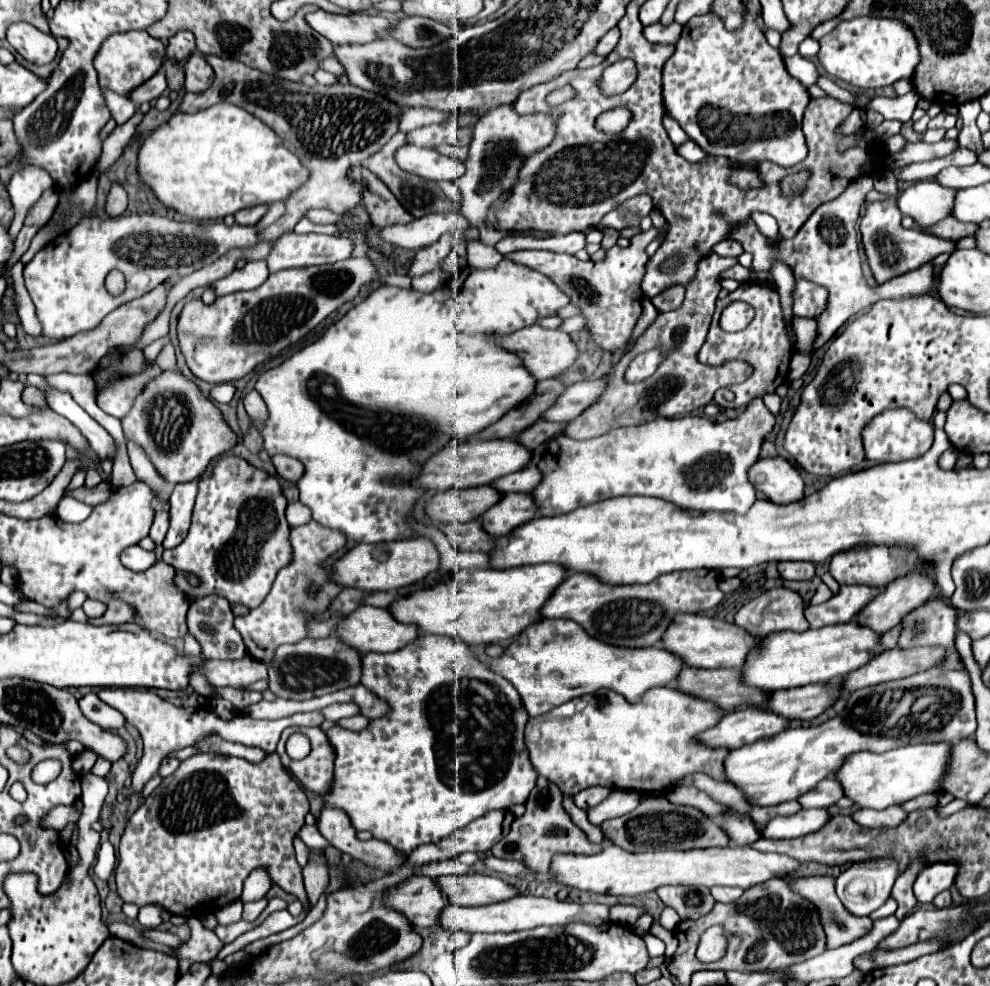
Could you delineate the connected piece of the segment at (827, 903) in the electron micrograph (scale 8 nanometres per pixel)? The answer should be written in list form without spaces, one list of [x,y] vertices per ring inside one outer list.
[[[810,876],[792,878],[788,882],[792,882],[792,888],[798,894],[808,898],[810,902],[816,902],[816,908],[820,910],[820,920],[824,922],[824,932],[828,932],[828,946],[850,944],[872,930],[872,920],[868,920],[866,916],[852,916],[842,906],[840,898],[834,892],[834,878]]]

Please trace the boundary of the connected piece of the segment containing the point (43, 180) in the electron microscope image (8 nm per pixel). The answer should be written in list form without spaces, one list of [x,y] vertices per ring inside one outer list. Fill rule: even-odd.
[[[26,166],[18,172],[12,174],[12,178],[6,184],[8,196],[14,204],[14,222],[10,226],[12,234],[18,234],[22,224],[24,224],[24,216],[26,210],[40,198],[40,194],[48,188],[54,188],[54,180],[52,176],[38,166]]]

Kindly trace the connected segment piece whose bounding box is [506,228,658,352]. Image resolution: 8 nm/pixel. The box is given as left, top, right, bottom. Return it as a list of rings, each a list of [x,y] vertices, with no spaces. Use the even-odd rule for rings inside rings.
[[[650,228],[648,232],[640,232],[630,240],[628,248],[614,246],[608,250],[606,258],[602,262],[582,262],[576,256],[570,254],[556,254],[556,252],[546,252],[546,250],[520,250],[512,252],[506,258],[526,264],[532,270],[538,270],[546,274],[564,294],[572,298],[572,304],[578,304],[582,308],[582,316],[588,320],[590,334],[594,342],[612,352],[620,348],[626,340],[628,334],[632,332],[632,326],[636,324],[640,312],[642,312],[642,290],[640,282],[644,276],[644,266],[648,262],[646,246],[658,236],[658,230]]]

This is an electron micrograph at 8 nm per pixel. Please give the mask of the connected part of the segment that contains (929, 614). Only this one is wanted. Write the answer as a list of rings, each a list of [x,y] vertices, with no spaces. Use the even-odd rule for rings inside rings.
[[[936,598],[934,602],[926,602],[918,610],[914,610],[910,616],[902,620],[904,630],[900,634],[898,646],[908,650],[916,646],[946,646],[948,658],[940,668],[944,670],[956,670],[964,668],[956,648],[954,648],[954,634],[956,634],[956,614],[958,610],[948,606],[942,598]]]

